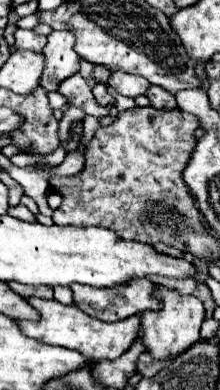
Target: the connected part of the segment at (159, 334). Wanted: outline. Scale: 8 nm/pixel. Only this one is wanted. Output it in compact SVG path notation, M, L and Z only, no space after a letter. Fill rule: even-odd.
M160 287L158 295L162 297L164 305L160 311L150 311L142 315L142 323L144 323L142 341L144 341L146 353L150 353L150 357L156 357L156 361L162 361L162 359L172 359L184 353L184 349L190 349L194 341L200 339L200 325L204 321L204 305L194 295L184 297L166 287Z

